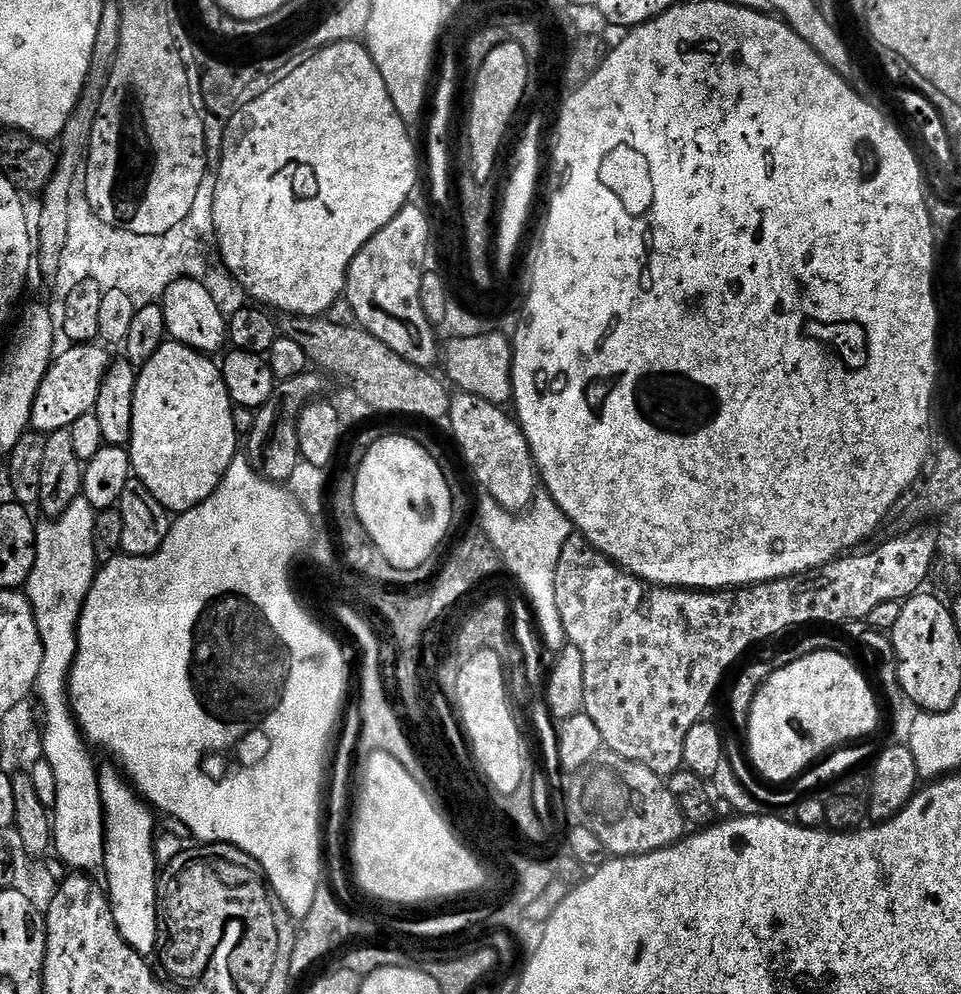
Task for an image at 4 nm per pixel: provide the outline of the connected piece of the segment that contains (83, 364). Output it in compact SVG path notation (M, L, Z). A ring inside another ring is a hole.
M99 343L72 344L64 353L53 359L52 365L46 370L46 378L42 378L42 386L38 386L38 398L34 398L34 410L32 411L31 431L41 434L49 434L63 428L71 428L78 418L82 418L88 412L95 409L98 402L98 390L102 390L102 378L108 373L110 363L109 349Z

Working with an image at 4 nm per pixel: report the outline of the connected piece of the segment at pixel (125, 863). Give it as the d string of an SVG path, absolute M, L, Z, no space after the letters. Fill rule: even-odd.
M115 767L99 769L100 804L104 808L104 863L102 873L108 879L106 895L114 914L116 929L125 943L145 958L157 951L156 947L156 885L158 883L158 865L155 858L155 839L157 817L153 809L134 791L131 783Z

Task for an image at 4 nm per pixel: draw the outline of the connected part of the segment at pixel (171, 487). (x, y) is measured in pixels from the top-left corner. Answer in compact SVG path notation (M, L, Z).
M165 342L139 369L134 390L134 422L130 455L135 479L170 514L188 512L206 502L222 482L232 459L238 454L238 437L234 432L230 394L226 390L224 373L217 361L203 352L195 352L184 344Z

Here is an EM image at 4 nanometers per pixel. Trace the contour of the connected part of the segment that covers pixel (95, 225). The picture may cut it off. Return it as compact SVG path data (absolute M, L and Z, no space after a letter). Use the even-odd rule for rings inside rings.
M78 162L75 166L74 177L66 182L64 204L69 207L66 218L66 245L59 256L58 270L54 277L56 283L56 300L62 302L74 290L74 286L84 281L92 280L101 291L121 290L125 292L135 308L159 303L167 290L176 280L196 280L204 282L210 290L211 297L225 317L232 316L245 305L246 297L243 289L238 287L227 273L214 272L210 276L210 266L204 254L200 238L197 234L208 234L211 231L213 216L214 191L217 189L217 174L210 168L203 175L202 183L198 186L197 197L190 208L190 213L174 230L168 231L162 238L166 247L174 247L168 256L160 262L150 262L151 237L134 234L124 228L113 228L102 222L90 210L89 198L86 196L87 163ZM84 244L102 244L96 251L80 250Z

